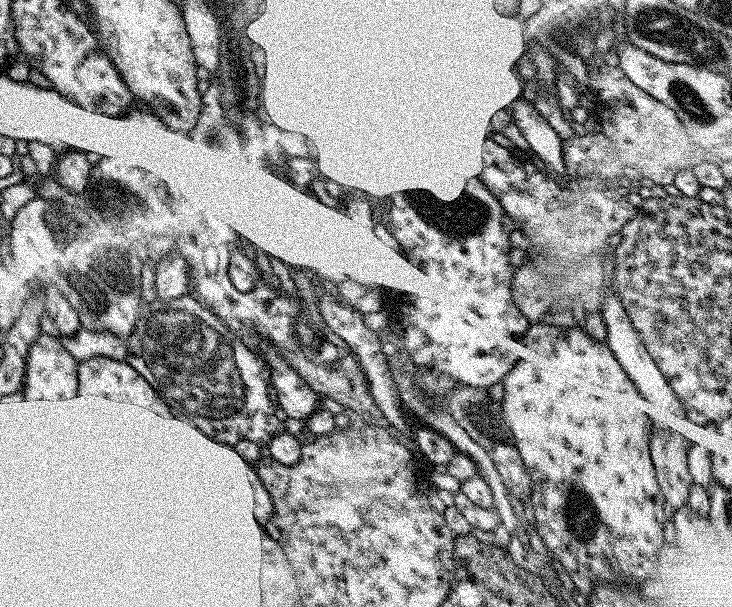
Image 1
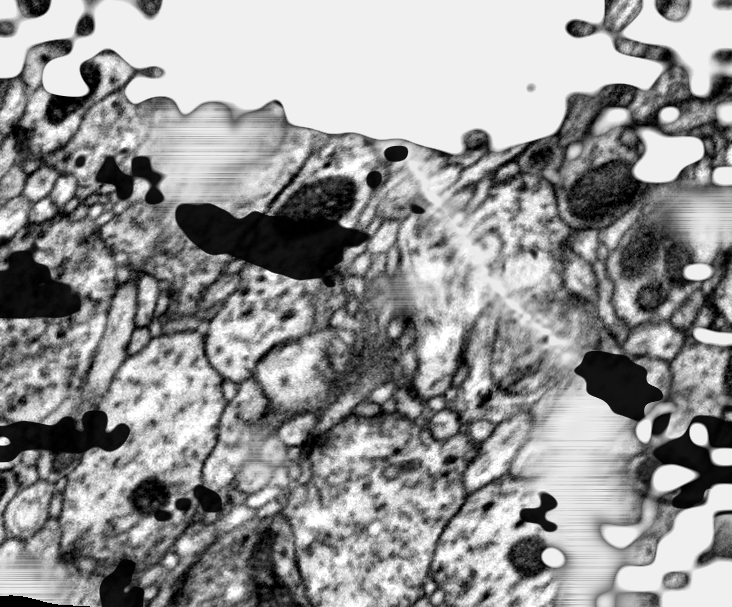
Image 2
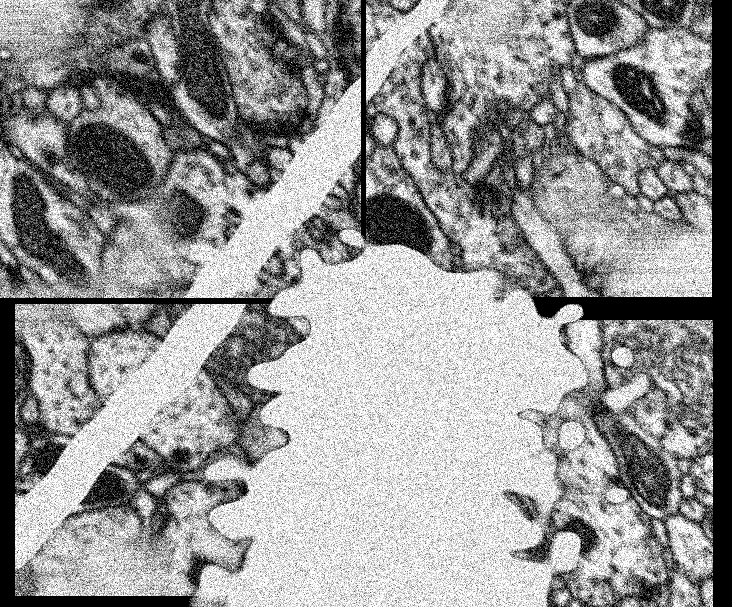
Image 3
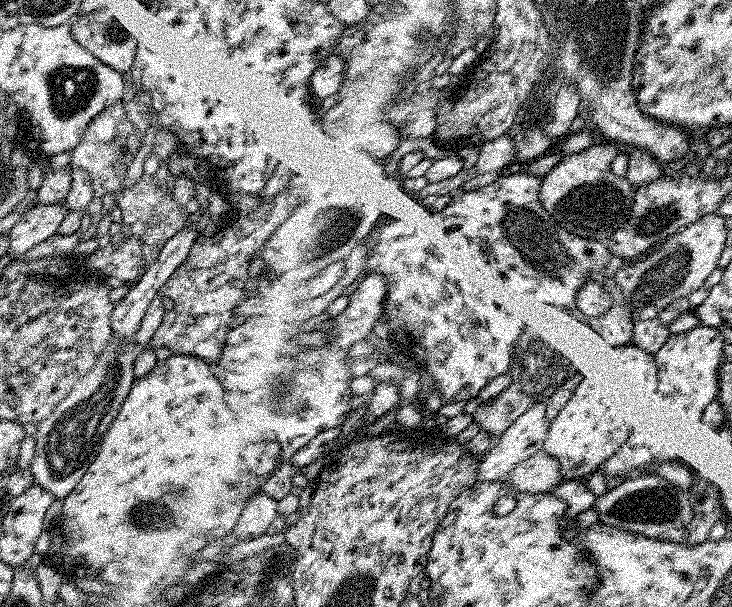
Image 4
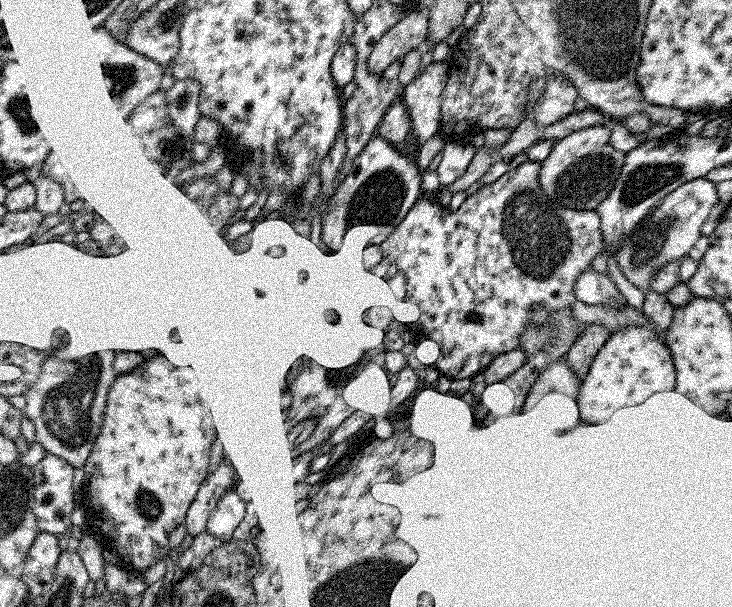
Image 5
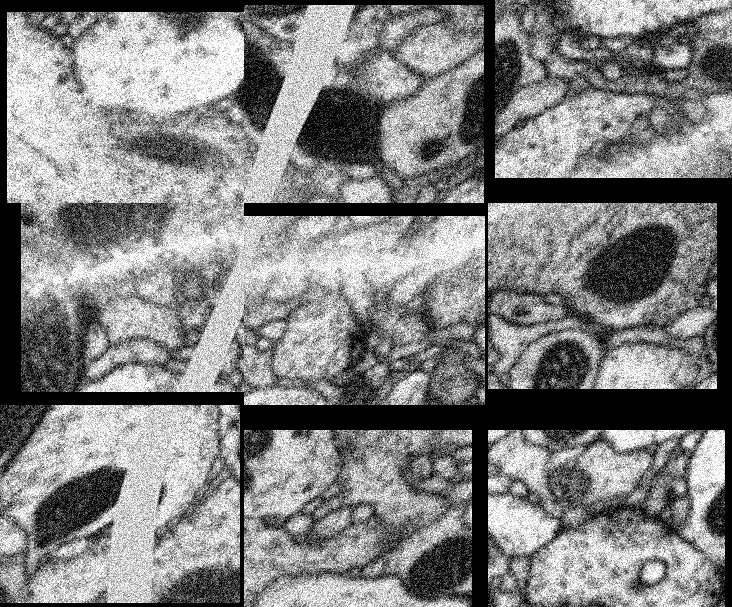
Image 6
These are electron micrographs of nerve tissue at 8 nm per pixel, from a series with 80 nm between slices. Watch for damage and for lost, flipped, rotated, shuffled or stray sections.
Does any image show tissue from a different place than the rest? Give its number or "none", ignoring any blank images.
6

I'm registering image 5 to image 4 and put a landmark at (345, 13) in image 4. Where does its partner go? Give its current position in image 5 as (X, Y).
(351, 0)

